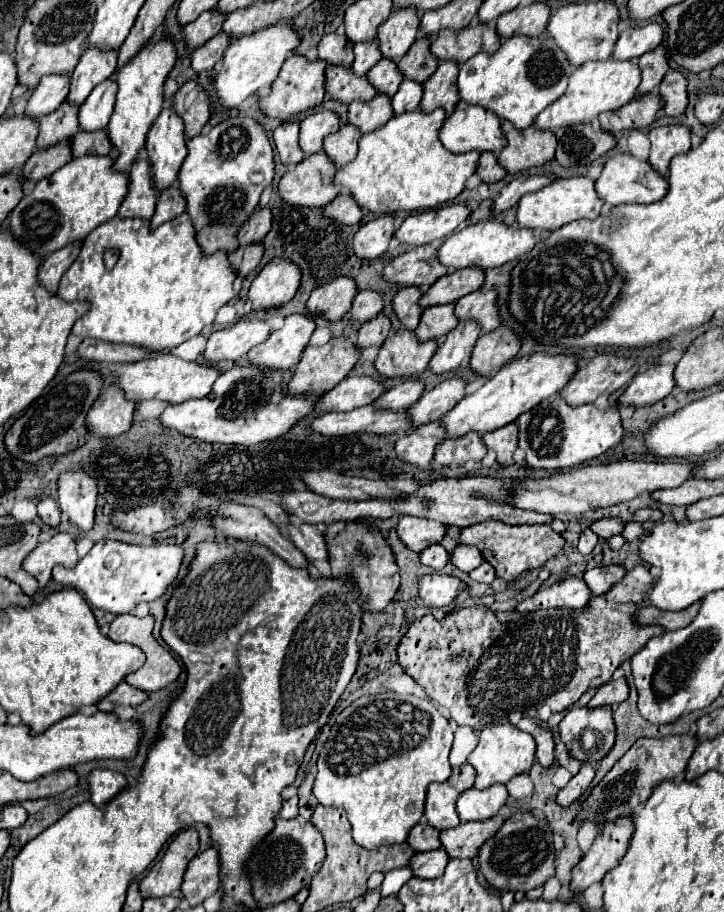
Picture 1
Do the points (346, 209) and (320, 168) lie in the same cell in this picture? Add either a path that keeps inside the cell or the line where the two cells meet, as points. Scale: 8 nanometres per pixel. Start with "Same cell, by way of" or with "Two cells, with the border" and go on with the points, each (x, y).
Two cells, with the border (322, 207), (329, 204), (331, 200), (334, 200), (340, 194), (340, 191), (343, 190)

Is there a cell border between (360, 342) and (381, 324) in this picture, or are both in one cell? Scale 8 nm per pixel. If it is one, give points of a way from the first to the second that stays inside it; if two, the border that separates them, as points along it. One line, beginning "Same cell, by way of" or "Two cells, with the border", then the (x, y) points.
Same cell, by way of (376, 328)

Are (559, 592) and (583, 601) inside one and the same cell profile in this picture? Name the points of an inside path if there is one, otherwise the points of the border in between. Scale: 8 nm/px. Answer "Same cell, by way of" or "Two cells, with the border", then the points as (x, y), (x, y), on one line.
Same cell, by way of (571, 600)

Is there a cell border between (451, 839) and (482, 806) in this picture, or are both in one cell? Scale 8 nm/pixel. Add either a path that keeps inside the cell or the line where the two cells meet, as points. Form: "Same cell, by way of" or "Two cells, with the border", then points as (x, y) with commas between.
Two cells, with the border (460, 823), (482, 822), (485, 820), (490, 820), (491, 818), (493, 818), (493, 816), (496, 816), (498, 813), (501, 812), (502, 807), (506, 807)

